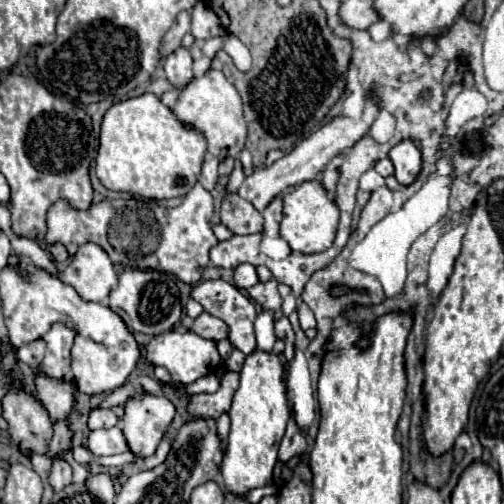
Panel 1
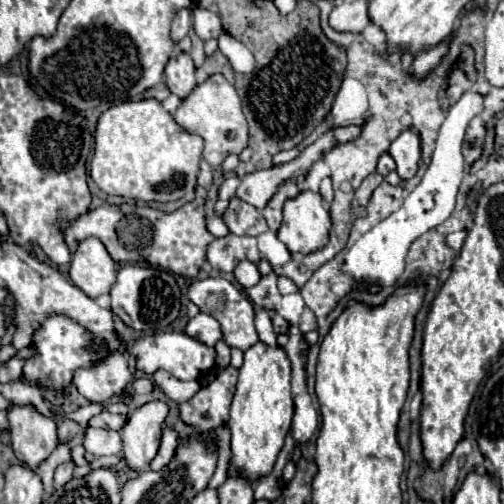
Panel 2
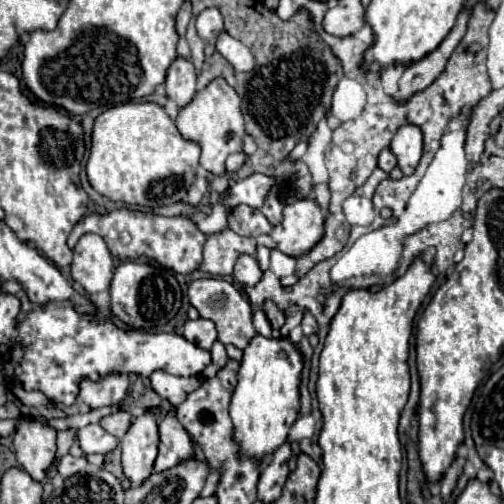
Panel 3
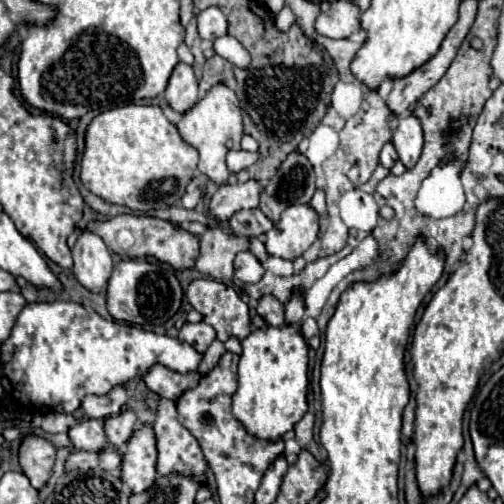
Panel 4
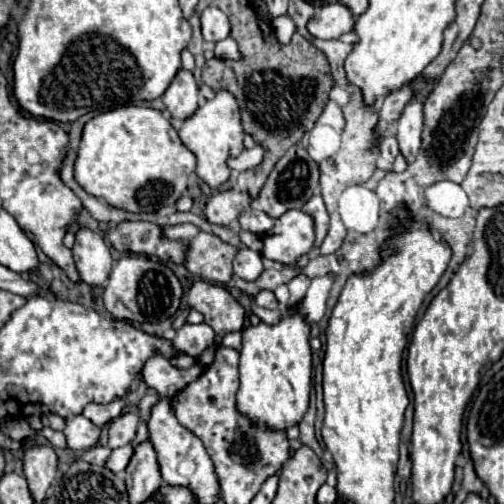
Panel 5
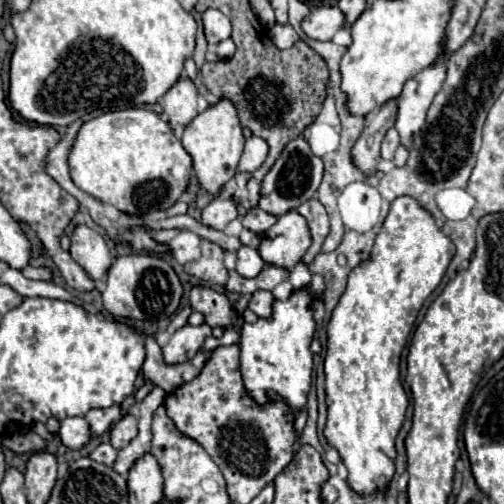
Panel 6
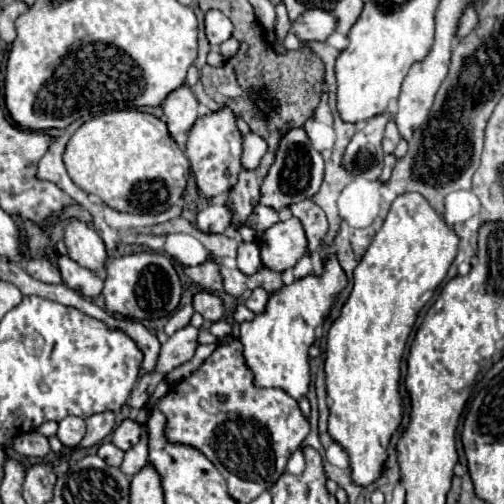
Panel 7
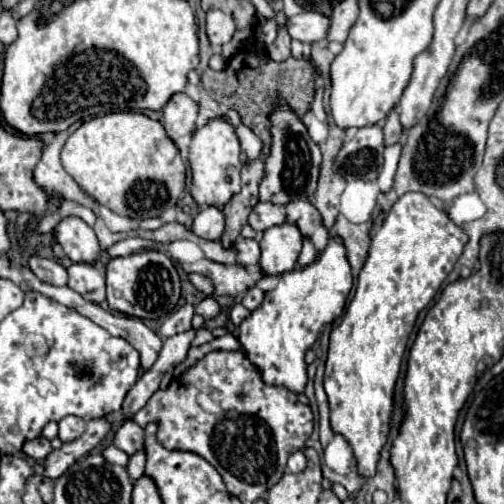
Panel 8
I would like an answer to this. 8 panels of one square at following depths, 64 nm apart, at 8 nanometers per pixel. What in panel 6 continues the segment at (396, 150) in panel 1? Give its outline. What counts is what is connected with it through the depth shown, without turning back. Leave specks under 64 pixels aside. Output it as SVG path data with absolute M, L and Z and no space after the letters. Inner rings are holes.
M440 52L434 64L430 64L424 72L416 74L412 80L404 84L398 104L398 118L394 126L400 134L400 144L408 150L414 144L414 136L426 122L426 112L436 92L440 90L440 84L444 82L444 72L446 72L446 56L444 52Z

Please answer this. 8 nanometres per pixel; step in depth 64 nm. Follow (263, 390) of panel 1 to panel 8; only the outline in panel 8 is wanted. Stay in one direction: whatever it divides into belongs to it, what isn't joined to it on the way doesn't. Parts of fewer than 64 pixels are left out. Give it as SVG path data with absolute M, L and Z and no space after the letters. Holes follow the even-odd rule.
M338 238L328 242L318 262L312 262L306 268L296 266L292 272L280 276L278 286L266 292L262 306L238 326L238 340L248 360L258 368L264 384L284 386L294 394L304 392L308 382L304 354L316 342L322 326L342 314L350 288L350 264L344 244Z

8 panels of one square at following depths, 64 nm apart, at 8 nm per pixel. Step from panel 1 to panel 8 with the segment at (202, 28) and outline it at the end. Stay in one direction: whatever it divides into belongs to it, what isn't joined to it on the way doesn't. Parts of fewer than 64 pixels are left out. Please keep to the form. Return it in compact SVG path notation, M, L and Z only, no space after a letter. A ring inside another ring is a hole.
M208 10L206 14L206 34L210 44L226 44L236 32L236 24L232 16L224 14L222 10Z

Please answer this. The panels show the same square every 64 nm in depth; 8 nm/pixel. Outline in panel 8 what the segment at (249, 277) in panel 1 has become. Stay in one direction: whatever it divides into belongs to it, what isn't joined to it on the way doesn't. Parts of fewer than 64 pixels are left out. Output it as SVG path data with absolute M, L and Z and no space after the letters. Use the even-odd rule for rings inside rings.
M238 238L234 246L236 246L236 252L238 252L236 264L240 264L244 268L258 264L258 260L260 260L260 244L258 244L258 240Z

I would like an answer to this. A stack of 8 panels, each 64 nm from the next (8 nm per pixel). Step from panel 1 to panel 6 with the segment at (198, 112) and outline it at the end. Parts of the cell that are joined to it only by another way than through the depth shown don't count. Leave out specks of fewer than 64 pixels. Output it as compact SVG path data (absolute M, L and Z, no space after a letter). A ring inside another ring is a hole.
M220 98L216 104L210 104L184 128L182 146L194 160L194 172L200 180L200 186L206 188L210 194L218 194L220 188L230 178L234 178L236 164L244 150L244 136L242 126L238 122L236 106L228 98Z

